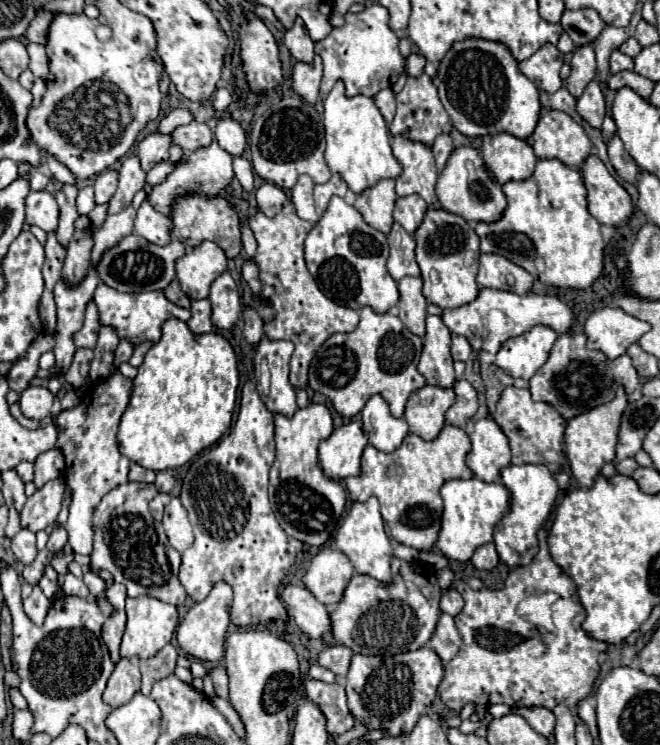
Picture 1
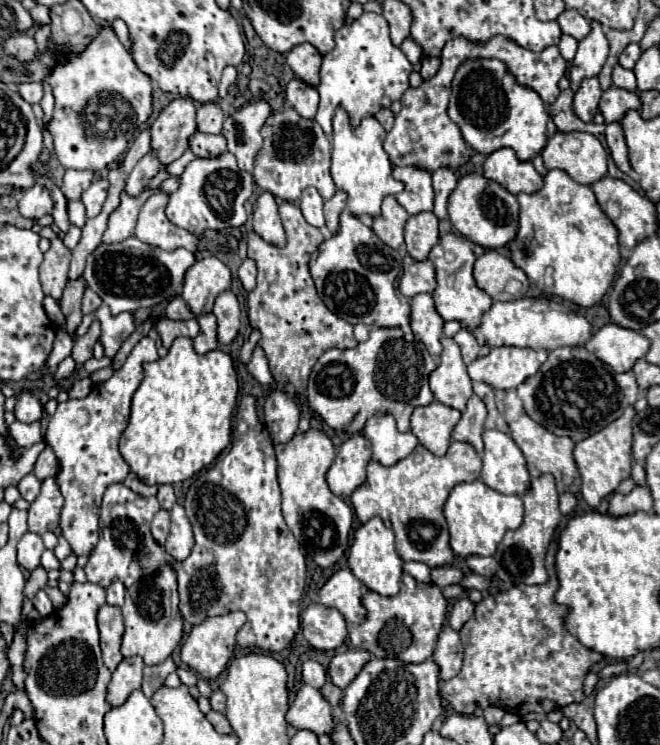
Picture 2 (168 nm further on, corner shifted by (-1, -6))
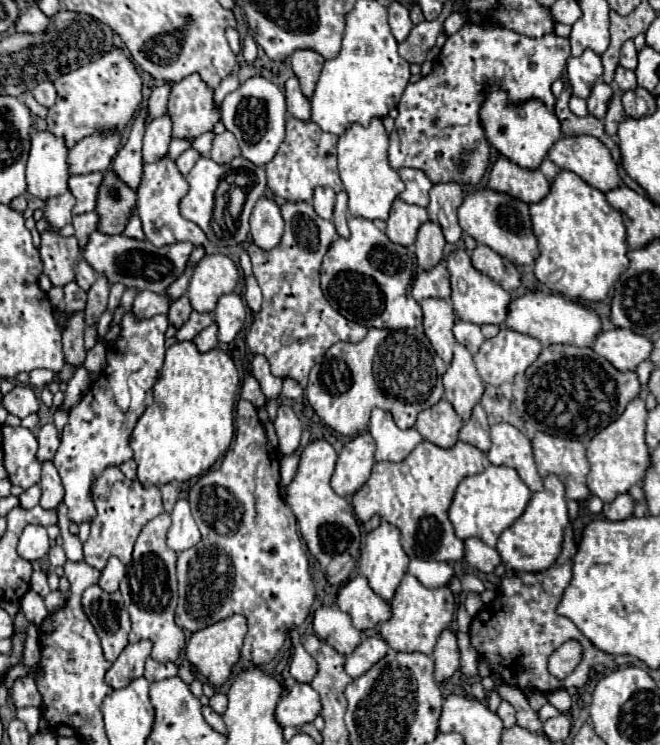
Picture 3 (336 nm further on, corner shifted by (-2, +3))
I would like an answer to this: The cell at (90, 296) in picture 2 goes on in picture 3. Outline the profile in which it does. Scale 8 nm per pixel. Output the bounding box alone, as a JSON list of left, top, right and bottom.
[76,260,96,290]

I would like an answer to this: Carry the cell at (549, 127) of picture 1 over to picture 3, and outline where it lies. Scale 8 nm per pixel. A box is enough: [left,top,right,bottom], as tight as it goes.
[548,136,620,192]

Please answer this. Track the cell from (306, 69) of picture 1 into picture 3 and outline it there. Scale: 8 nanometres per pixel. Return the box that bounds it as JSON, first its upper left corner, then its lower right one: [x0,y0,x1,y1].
[286,76,310,120]

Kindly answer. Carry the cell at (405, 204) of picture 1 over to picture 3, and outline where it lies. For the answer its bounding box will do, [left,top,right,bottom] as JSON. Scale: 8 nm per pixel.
[416,222,444,270]

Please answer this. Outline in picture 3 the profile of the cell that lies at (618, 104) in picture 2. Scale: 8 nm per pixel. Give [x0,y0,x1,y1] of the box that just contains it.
[588,82,614,118]

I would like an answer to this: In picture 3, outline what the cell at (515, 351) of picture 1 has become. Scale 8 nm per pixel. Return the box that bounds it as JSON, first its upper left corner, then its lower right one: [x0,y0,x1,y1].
[474,326,542,386]

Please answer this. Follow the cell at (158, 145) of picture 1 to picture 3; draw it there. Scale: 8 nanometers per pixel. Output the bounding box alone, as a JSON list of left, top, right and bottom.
[168,74,220,140]

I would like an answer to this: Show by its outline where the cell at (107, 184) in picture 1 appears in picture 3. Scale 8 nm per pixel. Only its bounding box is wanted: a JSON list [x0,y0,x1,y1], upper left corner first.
[68,172,104,214]

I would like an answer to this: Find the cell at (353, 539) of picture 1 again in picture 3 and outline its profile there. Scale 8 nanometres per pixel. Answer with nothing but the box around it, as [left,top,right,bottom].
[358,522,408,600]

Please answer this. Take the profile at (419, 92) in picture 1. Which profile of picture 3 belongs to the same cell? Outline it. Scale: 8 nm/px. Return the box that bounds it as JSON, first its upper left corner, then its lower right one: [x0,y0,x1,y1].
[388,22,570,184]

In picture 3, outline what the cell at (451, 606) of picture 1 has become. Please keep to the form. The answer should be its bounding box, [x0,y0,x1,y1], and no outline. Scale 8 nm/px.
[464,592,484,616]

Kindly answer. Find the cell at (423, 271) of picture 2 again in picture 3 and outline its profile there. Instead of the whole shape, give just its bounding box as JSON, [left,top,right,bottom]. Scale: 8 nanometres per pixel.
[412,260,450,302]

